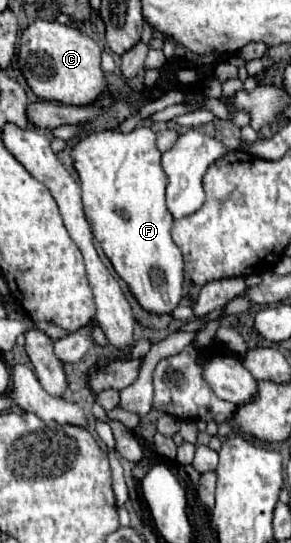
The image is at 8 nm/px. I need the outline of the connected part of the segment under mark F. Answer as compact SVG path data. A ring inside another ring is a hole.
M147 127L133 129L131 133L119 131L101 131L81 139L73 147L75 169L79 173L83 189L83 207L87 223L99 241L101 249L109 257L117 275L127 283L133 297L139 305L155 315L171 315L173 309L183 299L185 283L185 265L179 247L171 239L173 217L165 205L165 173L161 169L161 153L155 147L155 133Z

